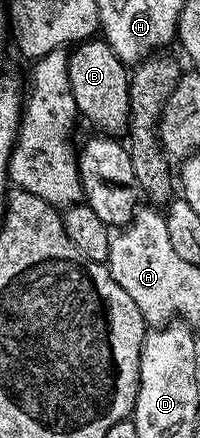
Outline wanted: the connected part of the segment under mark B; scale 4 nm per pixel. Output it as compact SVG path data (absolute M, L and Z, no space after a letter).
M102 38L75 43L69 49L69 57L68 81L78 112L83 117L86 115L98 127L95 129L103 133L125 133L130 122L130 78L127 65Z

